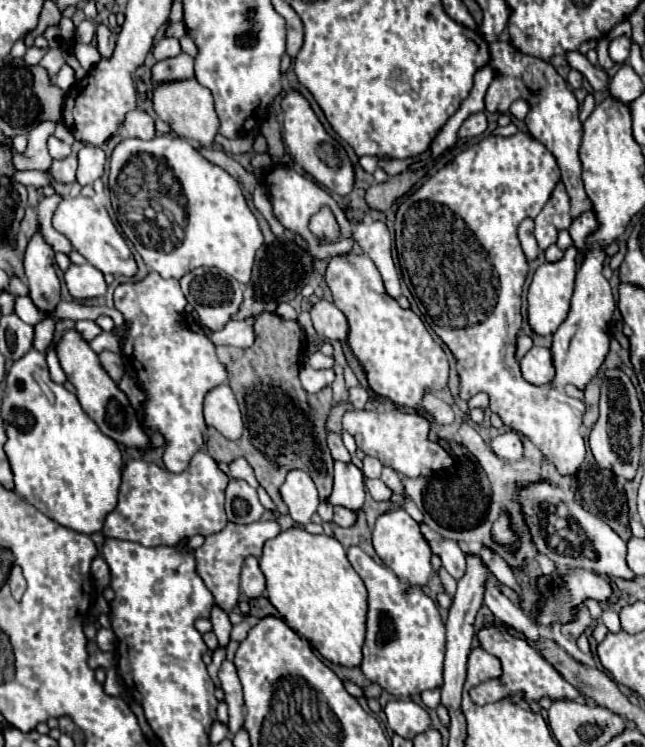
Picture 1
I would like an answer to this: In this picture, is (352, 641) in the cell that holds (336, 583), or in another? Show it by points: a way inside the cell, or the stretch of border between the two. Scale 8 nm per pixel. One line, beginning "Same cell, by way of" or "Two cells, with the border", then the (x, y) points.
Same cell, by way of (342, 612)

